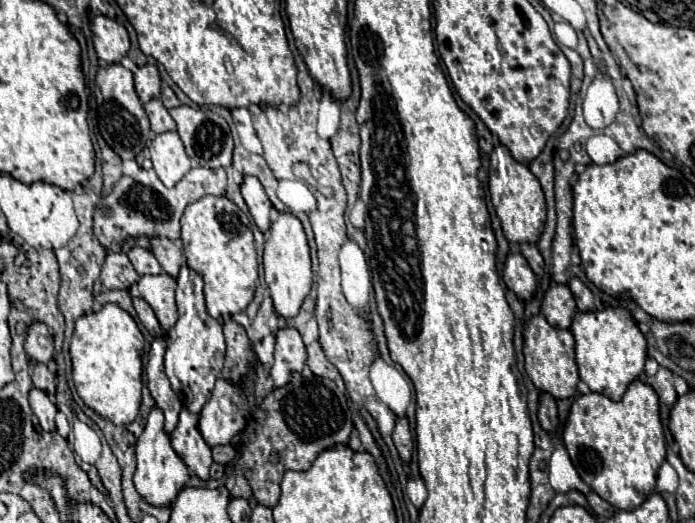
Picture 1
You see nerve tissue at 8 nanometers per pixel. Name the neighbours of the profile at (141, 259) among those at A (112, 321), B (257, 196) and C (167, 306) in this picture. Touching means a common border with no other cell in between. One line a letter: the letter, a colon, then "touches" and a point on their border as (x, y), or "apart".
A: apart
B: apart
C: touches (150, 273)

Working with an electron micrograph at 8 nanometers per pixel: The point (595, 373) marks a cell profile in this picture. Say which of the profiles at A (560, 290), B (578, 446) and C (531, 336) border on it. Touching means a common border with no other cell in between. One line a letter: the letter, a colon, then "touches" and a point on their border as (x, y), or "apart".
A: touches (571, 319)
B: touches (611, 397)
C: touches (574, 352)

